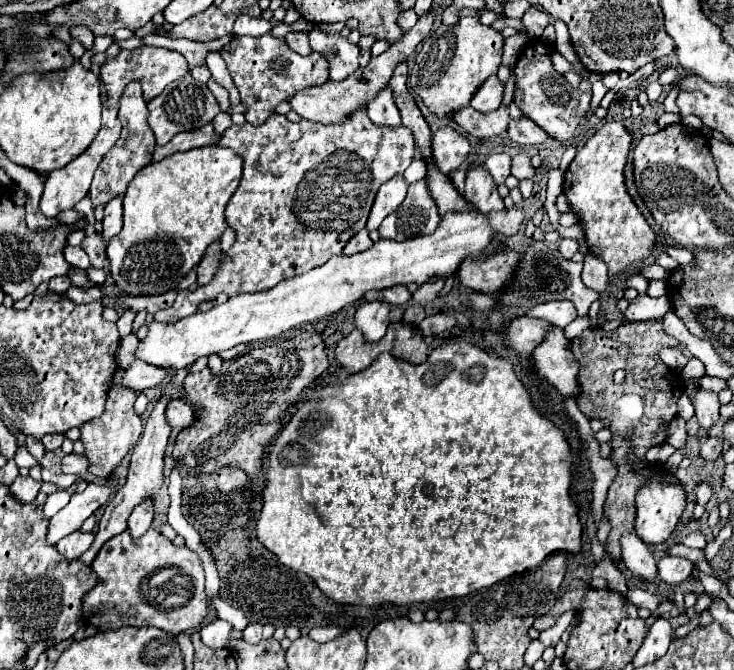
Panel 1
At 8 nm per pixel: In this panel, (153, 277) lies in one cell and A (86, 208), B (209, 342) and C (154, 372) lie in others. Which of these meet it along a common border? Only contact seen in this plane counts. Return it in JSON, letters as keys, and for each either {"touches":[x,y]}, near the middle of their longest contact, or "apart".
{"A":"apart","B":"apart","C":"apart"}

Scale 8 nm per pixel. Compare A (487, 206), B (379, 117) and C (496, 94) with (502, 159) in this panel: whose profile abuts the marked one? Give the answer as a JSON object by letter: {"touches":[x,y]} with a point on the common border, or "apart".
{"A":{"touches":[489,174]},"B":"apart","C":"apart"}

